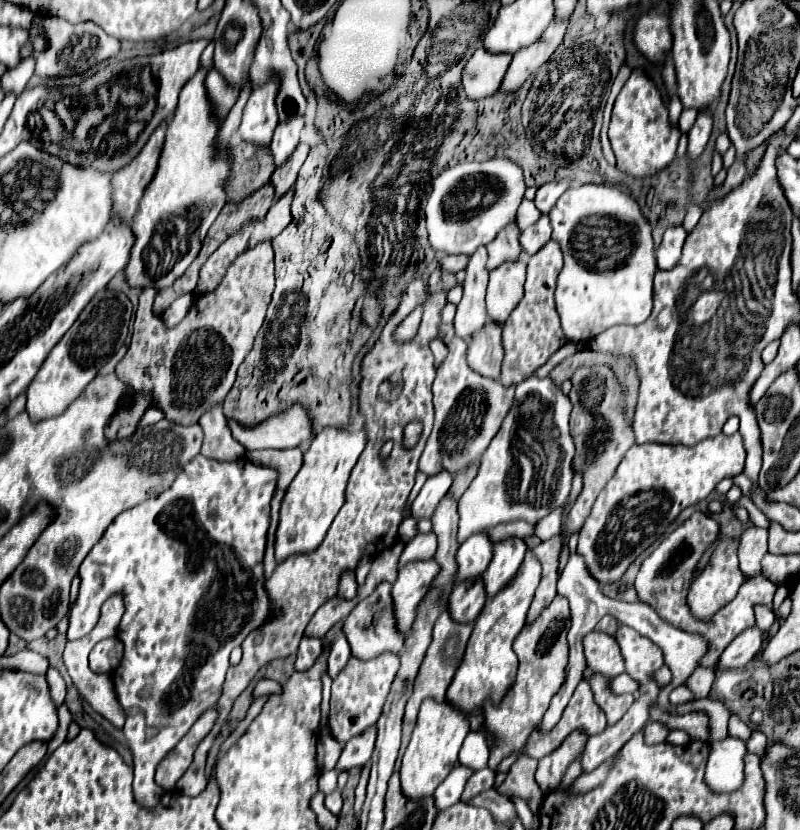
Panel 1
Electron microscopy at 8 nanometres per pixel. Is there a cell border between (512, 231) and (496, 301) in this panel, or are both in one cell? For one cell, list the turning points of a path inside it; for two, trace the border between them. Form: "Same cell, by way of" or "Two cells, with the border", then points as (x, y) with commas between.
Two cells, with the border (490, 271), (494, 270), (495, 268), (498, 268), (501, 264), (506, 263), (507, 260), (518, 260), (520, 258), (520, 255), (523, 254)

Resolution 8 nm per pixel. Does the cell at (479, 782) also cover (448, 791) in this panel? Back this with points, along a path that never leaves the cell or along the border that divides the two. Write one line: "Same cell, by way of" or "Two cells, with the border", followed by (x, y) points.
Two cells, with the border (460, 801), (465, 784), (467, 783), (467, 780), (473, 775), (473, 772)

